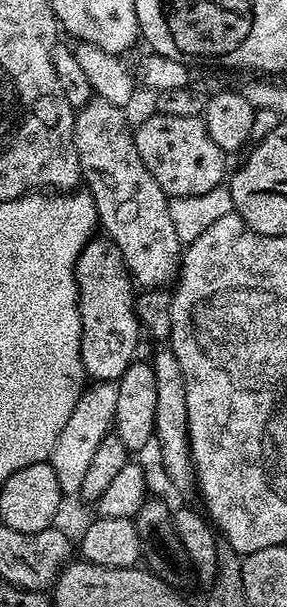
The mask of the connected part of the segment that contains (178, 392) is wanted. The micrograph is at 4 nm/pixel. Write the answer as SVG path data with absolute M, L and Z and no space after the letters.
M158 342L151 356L155 371L155 445L161 448L161 465L169 476L169 481L177 489L193 489L195 474L193 456L189 446L189 424L187 423L187 383L183 379L183 367L175 359L174 349L166 342Z

